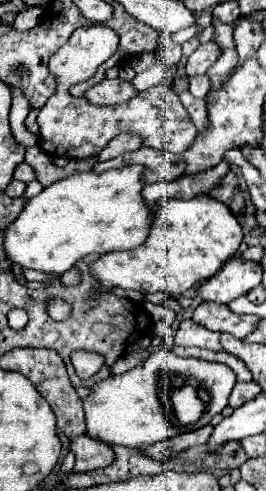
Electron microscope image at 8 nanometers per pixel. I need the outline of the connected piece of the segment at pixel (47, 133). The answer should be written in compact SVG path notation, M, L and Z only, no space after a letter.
M156 86L138 92L138 96L134 96L132 100L116 104L112 108L88 104L84 96L72 98L68 88L58 88L56 94L52 94L48 102L40 108L38 124L40 124L40 148L50 156L66 156L66 158L98 156L100 150L120 132L142 136L142 140L150 148L182 154L184 150L190 148L192 140L198 134L178 94L168 86Z

